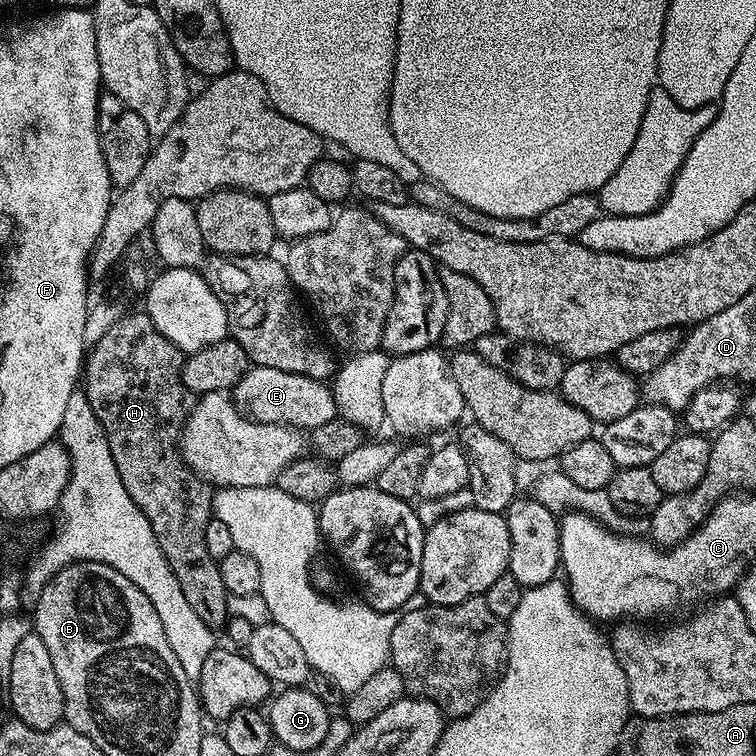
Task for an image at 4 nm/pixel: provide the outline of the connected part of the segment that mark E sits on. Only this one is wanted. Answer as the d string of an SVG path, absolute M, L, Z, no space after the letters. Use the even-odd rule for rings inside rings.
M249 367L248 373L231 389L230 395L244 415L264 424L288 424L291 428L315 430L338 416L338 397L325 381L290 374L286 370Z

